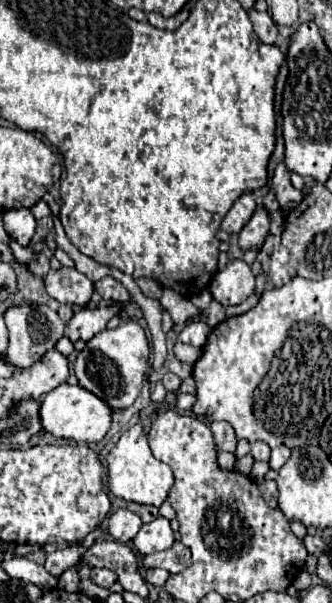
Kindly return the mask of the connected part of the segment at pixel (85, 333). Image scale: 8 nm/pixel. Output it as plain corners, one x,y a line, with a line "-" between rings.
110,303
106,307
84,307
78,313
74,313
72,321
66,325
66,337
70,337
70,341
76,339
84,339
90,341
96,333
100,333
102,329
106,329
106,323
118,315
122,309
122,303

